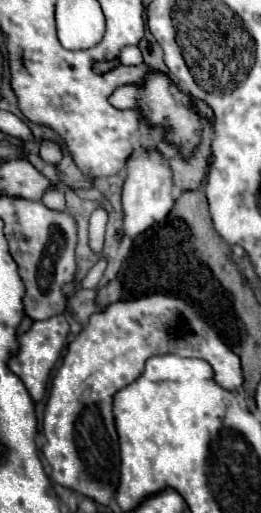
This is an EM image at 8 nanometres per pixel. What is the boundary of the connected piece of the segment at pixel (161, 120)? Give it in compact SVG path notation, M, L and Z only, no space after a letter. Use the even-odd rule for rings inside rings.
M148 72L146 80L144 80L144 88L132 88L132 86L120 86L112 96L110 96L110 104L114 104L116 108L134 108L138 106L142 112L146 112L146 120L156 124L166 124L170 126L168 132L168 140L172 140L174 144L180 146L182 154L192 152L198 144L200 144L200 132L202 132L202 120L194 114L196 108L190 104L190 98L184 96L172 82L168 76L160 74L160 72Z

